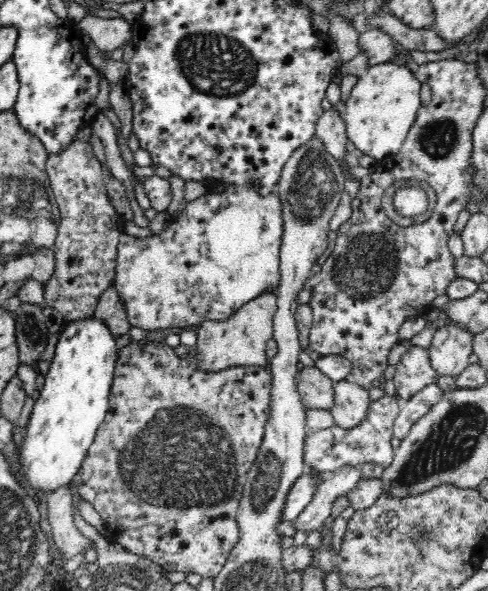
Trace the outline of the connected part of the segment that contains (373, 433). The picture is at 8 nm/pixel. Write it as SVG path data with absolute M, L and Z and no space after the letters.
M384 395L382 398L370 402L366 410L366 420L362 424L346 430L338 425L330 426L326 430L309 430L304 436L304 462L306 470L324 479L342 466L356 466L366 462L376 462L388 468L393 461L395 449L390 440L394 437L393 424L399 415L401 401L397 397Z

